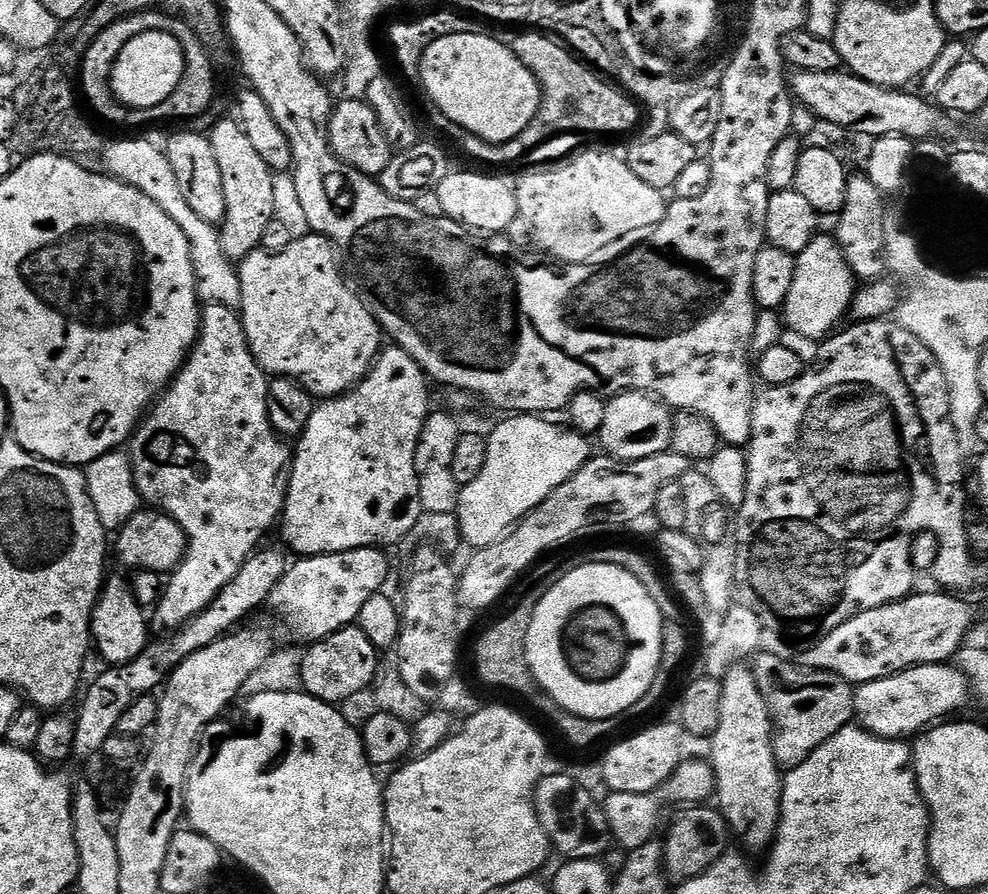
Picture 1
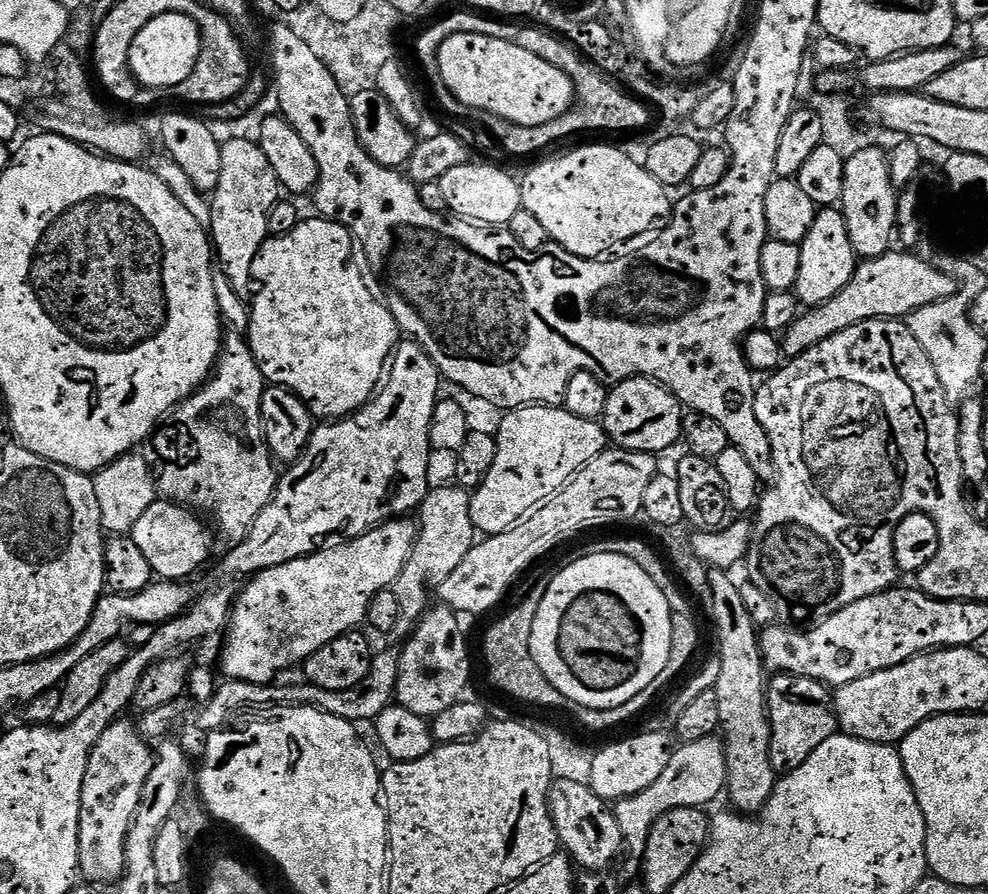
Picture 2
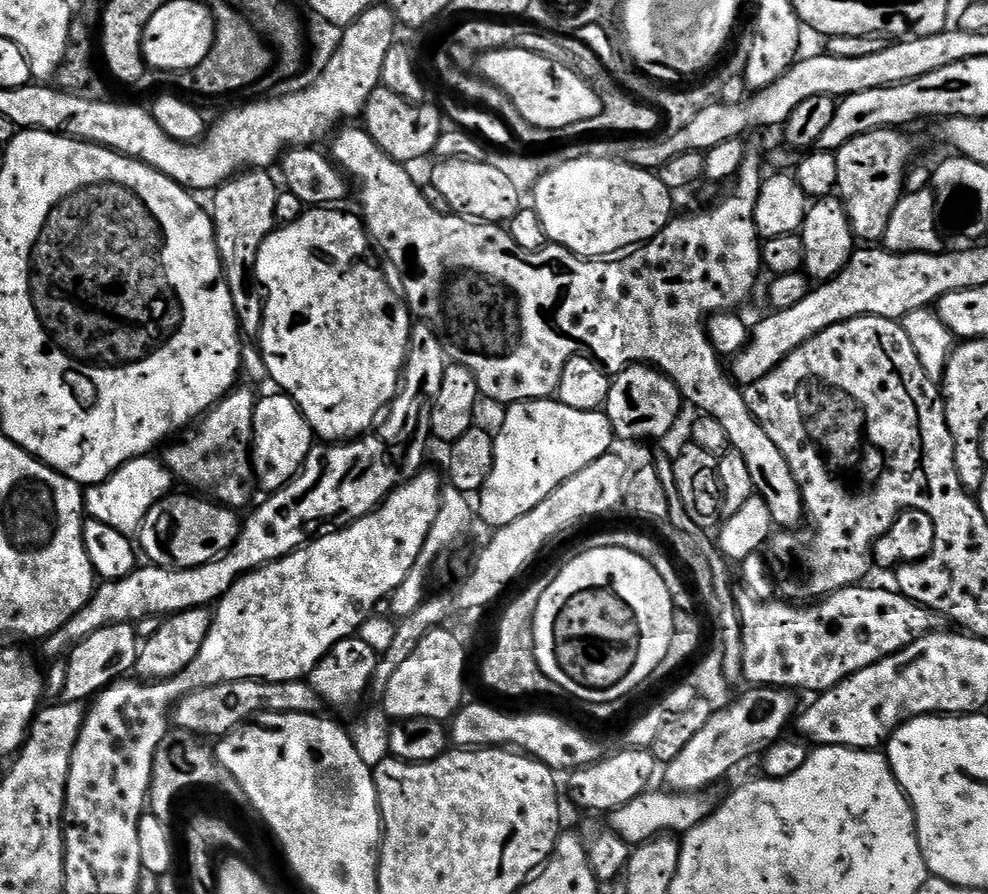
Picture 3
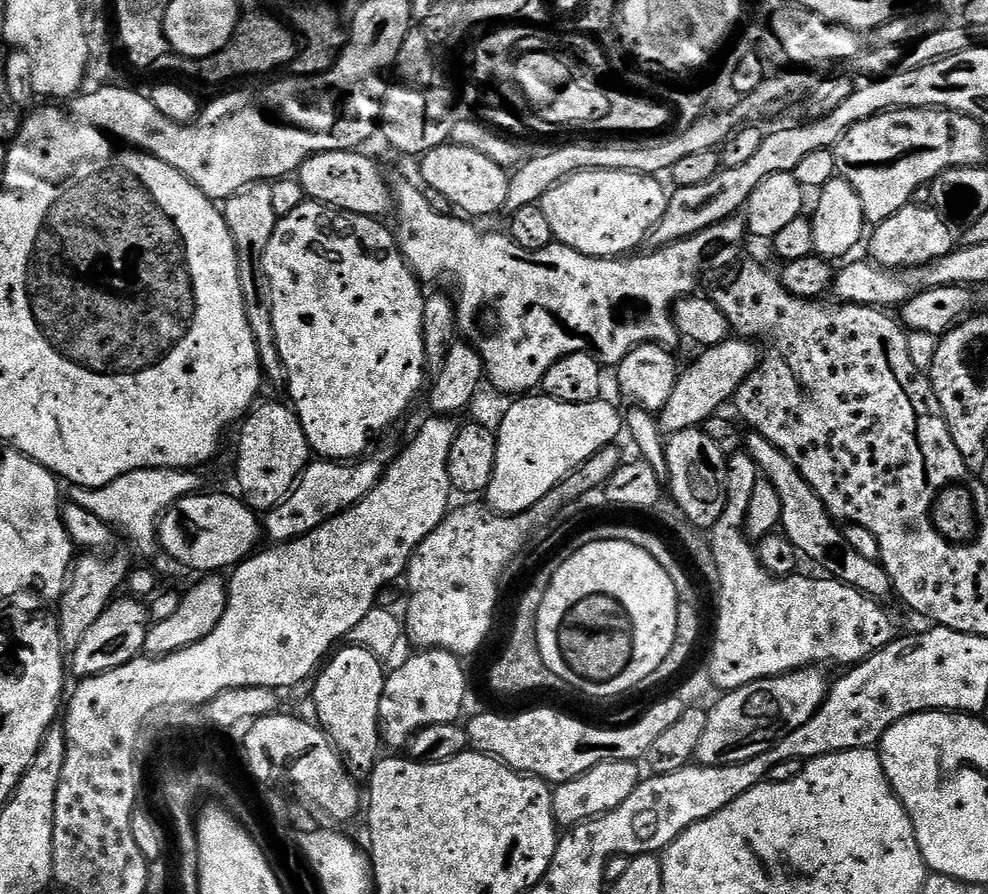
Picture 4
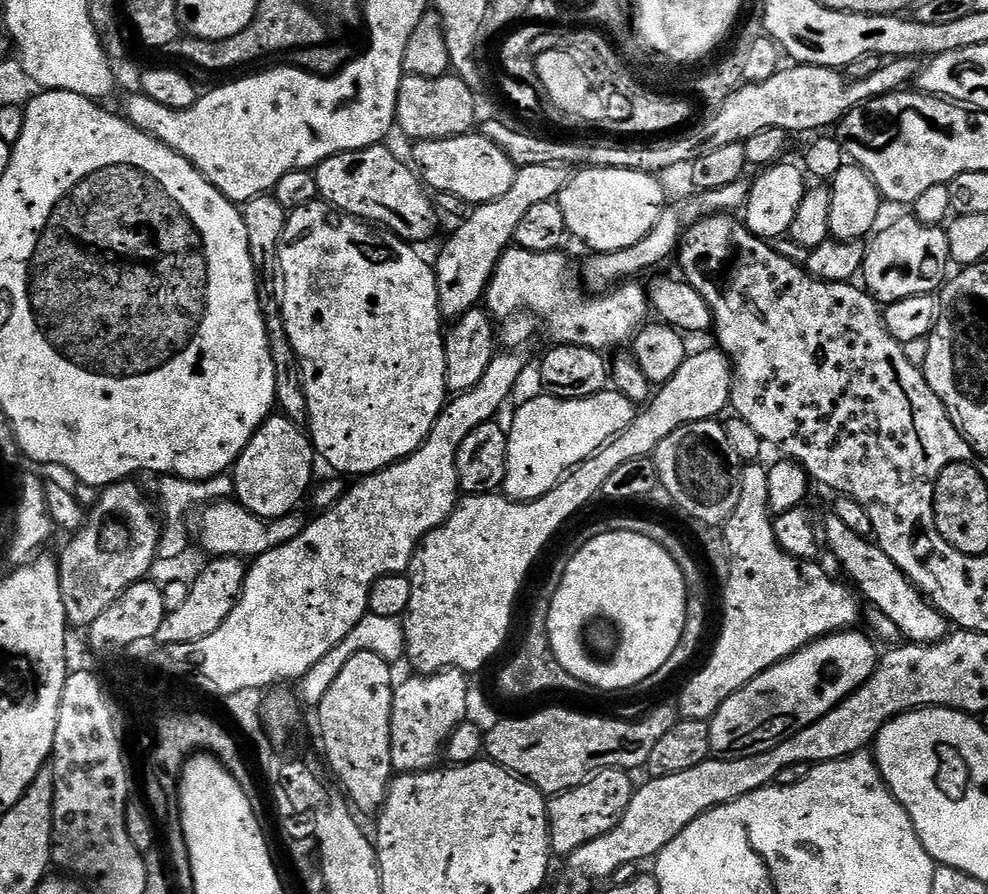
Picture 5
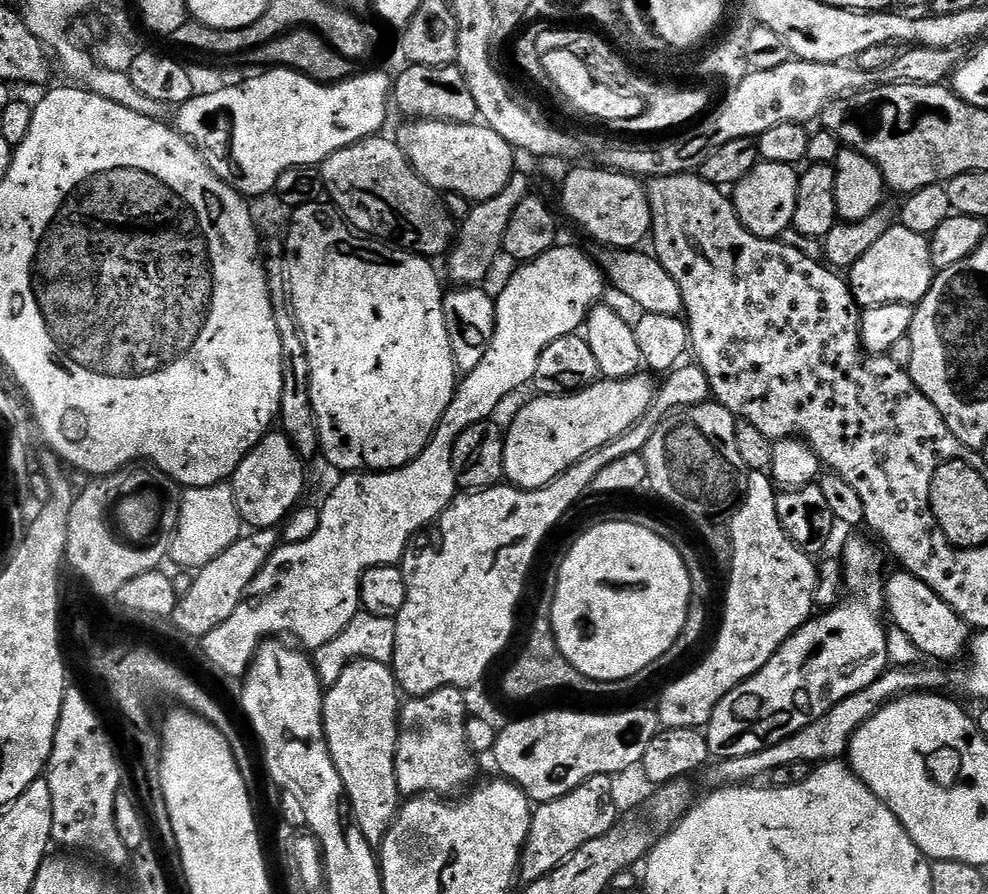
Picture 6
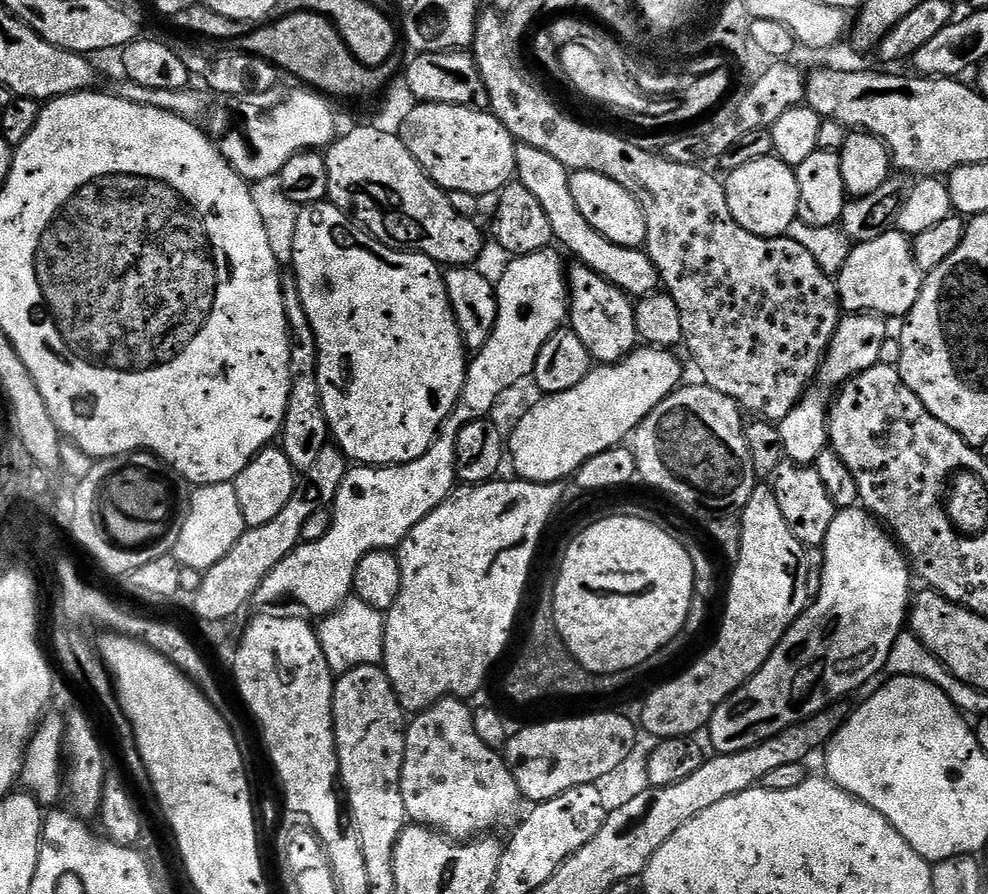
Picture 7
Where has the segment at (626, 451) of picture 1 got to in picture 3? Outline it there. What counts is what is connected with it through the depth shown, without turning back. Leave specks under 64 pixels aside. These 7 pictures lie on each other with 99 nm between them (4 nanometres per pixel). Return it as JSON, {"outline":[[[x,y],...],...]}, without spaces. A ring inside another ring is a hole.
{"outline":[[[634,364],[612,376],[606,411],[617,441],[660,440],[675,426],[680,404],[680,391],[669,376],[646,364]]]}

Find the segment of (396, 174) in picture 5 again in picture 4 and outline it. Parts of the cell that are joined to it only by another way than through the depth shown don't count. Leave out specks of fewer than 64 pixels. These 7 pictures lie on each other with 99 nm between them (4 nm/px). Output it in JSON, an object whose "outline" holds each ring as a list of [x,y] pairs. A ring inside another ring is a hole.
{"outline":[[[353,150],[351,152],[319,152],[314,154],[306,162],[302,162],[298,169],[298,179],[305,197],[309,201],[318,204],[329,204],[331,208],[341,208],[344,212],[353,212],[363,216],[374,216],[384,218],[384,215],[391,213],[394,208],[394,192],[384,181],[380,168],[368,156],[363,156],[363,151]]]}

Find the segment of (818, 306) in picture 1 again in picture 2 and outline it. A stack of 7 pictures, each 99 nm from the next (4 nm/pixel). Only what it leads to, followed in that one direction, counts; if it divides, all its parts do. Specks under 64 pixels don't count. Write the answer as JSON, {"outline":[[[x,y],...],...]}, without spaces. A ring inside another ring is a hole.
{"outline":[[[839,207],[820,208],[814,218],[814,226],[799,244],[802,263],[798,266],[798,282],[794,295],[801,305],[817,308],[822,302],[830,302],[854,274],[858,257],[854,246],[850,246],[850,236],[846,230],[846,218]]]}

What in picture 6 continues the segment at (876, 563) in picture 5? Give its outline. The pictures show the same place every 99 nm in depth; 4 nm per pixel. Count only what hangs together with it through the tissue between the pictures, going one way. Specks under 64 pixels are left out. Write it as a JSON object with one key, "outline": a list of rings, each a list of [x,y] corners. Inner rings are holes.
{"outline":[[[897,570],[892,577],[889,575],[884,582],[884,602],[887,615],[892,615],[891,623],[906,634],[921,657],[944,662],[940,660],[956,660],[965,655],[970,644],[970,626],[914,573]]]}

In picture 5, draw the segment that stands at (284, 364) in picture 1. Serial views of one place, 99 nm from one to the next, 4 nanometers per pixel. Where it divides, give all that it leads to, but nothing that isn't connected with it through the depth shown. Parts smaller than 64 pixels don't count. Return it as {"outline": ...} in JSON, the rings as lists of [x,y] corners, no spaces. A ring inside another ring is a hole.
{"outline":[[[313,202],[291,209],[280,235],[278,264],[280,260],[280,276],[284,279],[284,293],[279,293],[278,296],[280,316],[284,319],[288,341],[300,366],[300,381],[304,384],[308,407],[306,428],[310,433],[315,455],[319,459],[321,456],[334,471],[356,476],[352,478],[363,478],[371,472],[380,472],[417,452],[450,396],[446,386],[446,354],[442,324],[440,328],[442,317],[436,290],[436,274],[433,265],[429,261],[427,264],[412,248],[415,247],[409,241],[393,236],[387,230],[366,226],[365,221],[358,220],[355,216],[345,216],[327,202]]]}

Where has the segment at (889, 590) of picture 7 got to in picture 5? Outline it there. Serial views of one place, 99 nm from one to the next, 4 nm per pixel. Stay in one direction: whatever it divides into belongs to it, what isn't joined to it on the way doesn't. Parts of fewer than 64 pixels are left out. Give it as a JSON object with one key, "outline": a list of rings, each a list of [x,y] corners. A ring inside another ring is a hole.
{"outline":[[[860,630],[834,632],[831,636],[821,636],[811,644],[797,650],[792,656],[780,660],[770,666],[762,674],[758,674],[749,684],[739,688],[714,713],[708,725],[710,730],[710,746],[712,752],[724,758],[734,756],[753,756],[759,752],[770,750],[779,740],[793,733],[798,728],[810,726],[818,718],[822,718],[831,708],[847,698],[852,691],[870,676],[876,668],[878,651],[860,633]]]}

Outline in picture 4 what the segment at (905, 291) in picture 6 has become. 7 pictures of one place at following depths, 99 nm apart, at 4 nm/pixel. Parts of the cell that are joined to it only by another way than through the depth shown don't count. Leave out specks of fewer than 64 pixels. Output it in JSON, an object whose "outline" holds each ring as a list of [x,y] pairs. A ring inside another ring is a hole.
{"outline":[[[907,204],[905,208],[871,229],[870,239],[867,241],[867,244],[869,243],[867,255],[880,267],[889,270],[923,268],[925,264],[953,251],[952,228],[944,220],[947,219],[937,212],[935,207],[927,204]]]}

